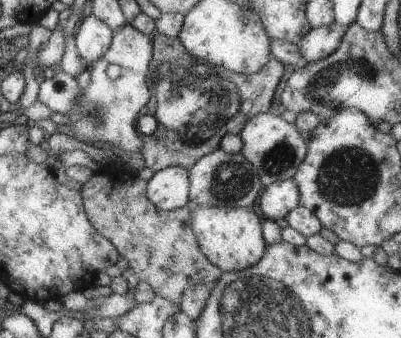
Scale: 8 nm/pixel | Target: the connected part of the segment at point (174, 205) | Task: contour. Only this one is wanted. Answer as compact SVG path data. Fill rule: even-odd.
M169 166L147 180L146 196L158 210L176 210L190 202L189 186L189 172L179 166Z

